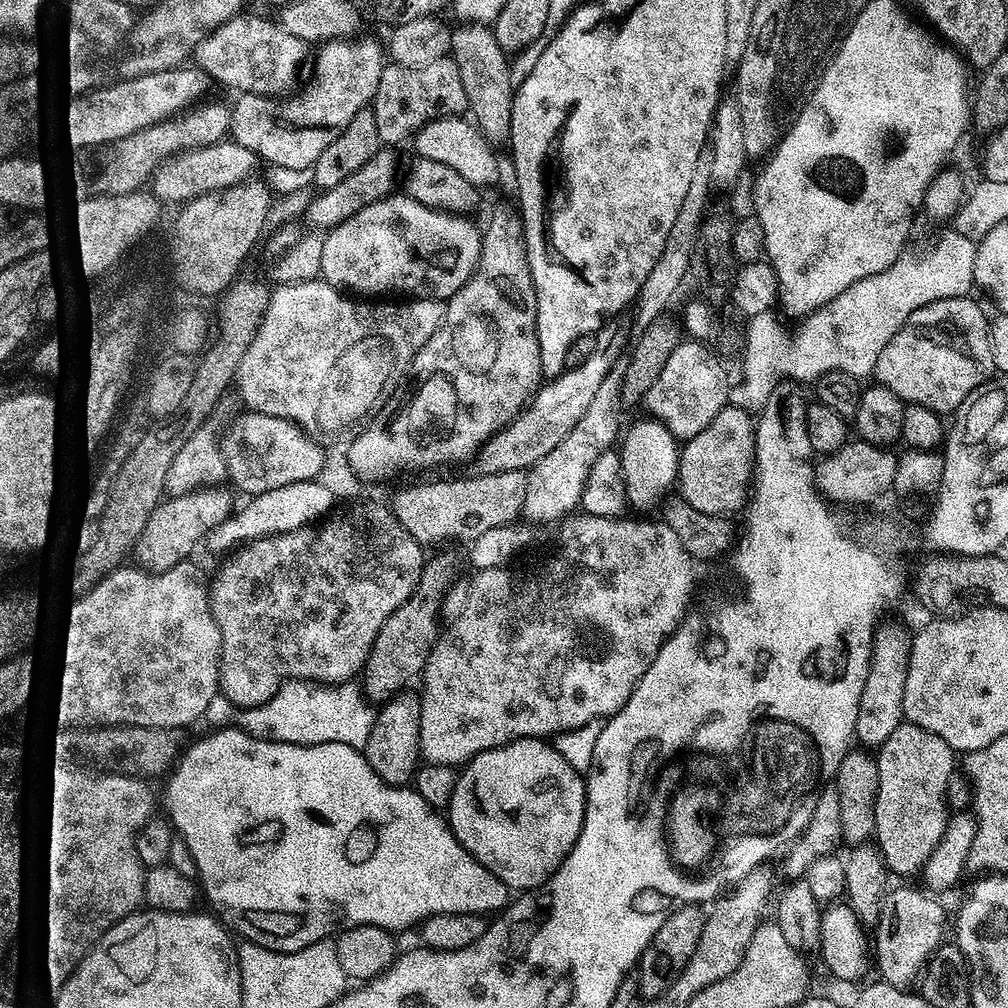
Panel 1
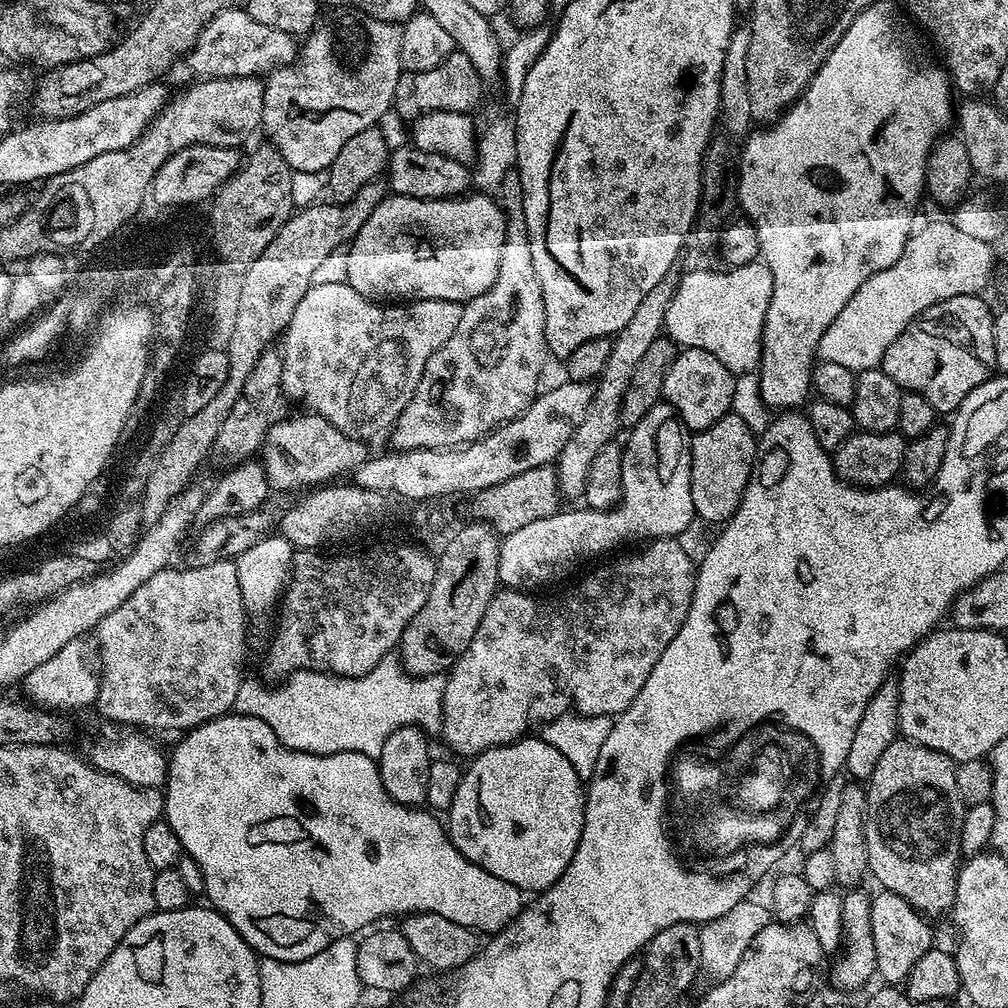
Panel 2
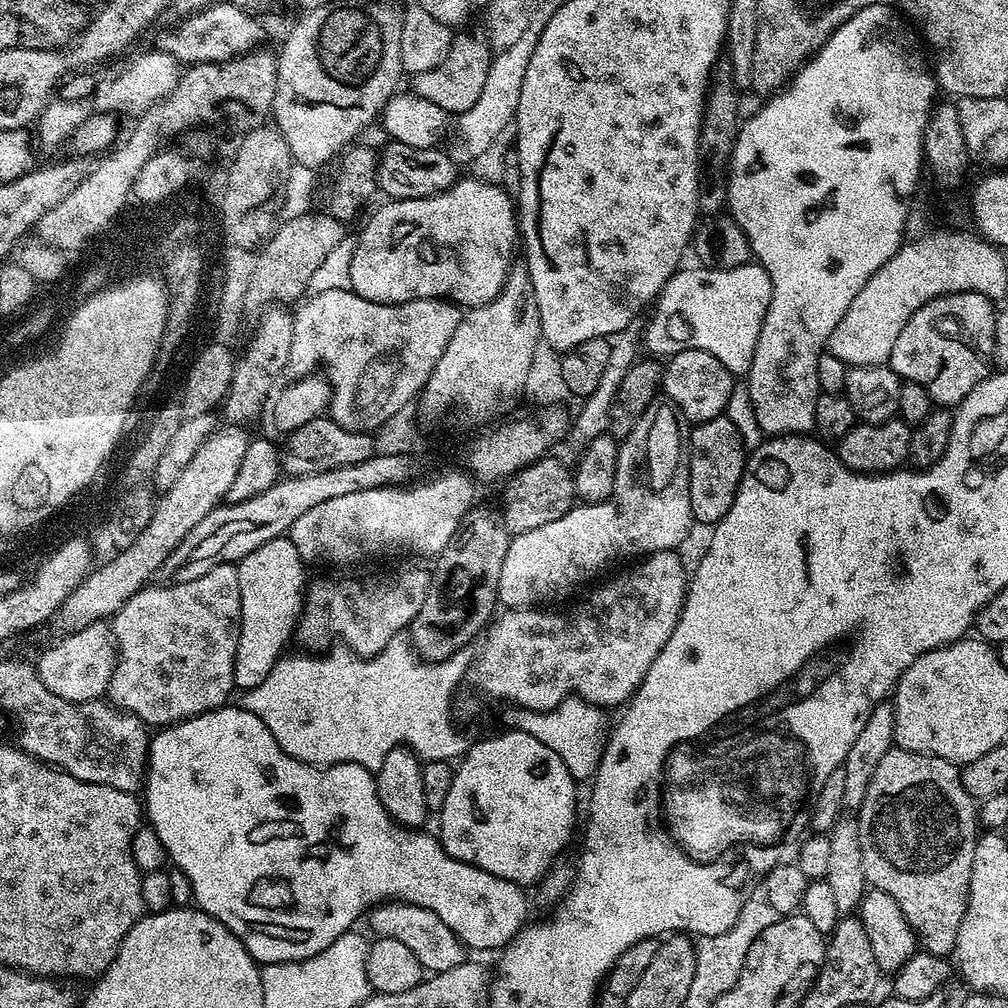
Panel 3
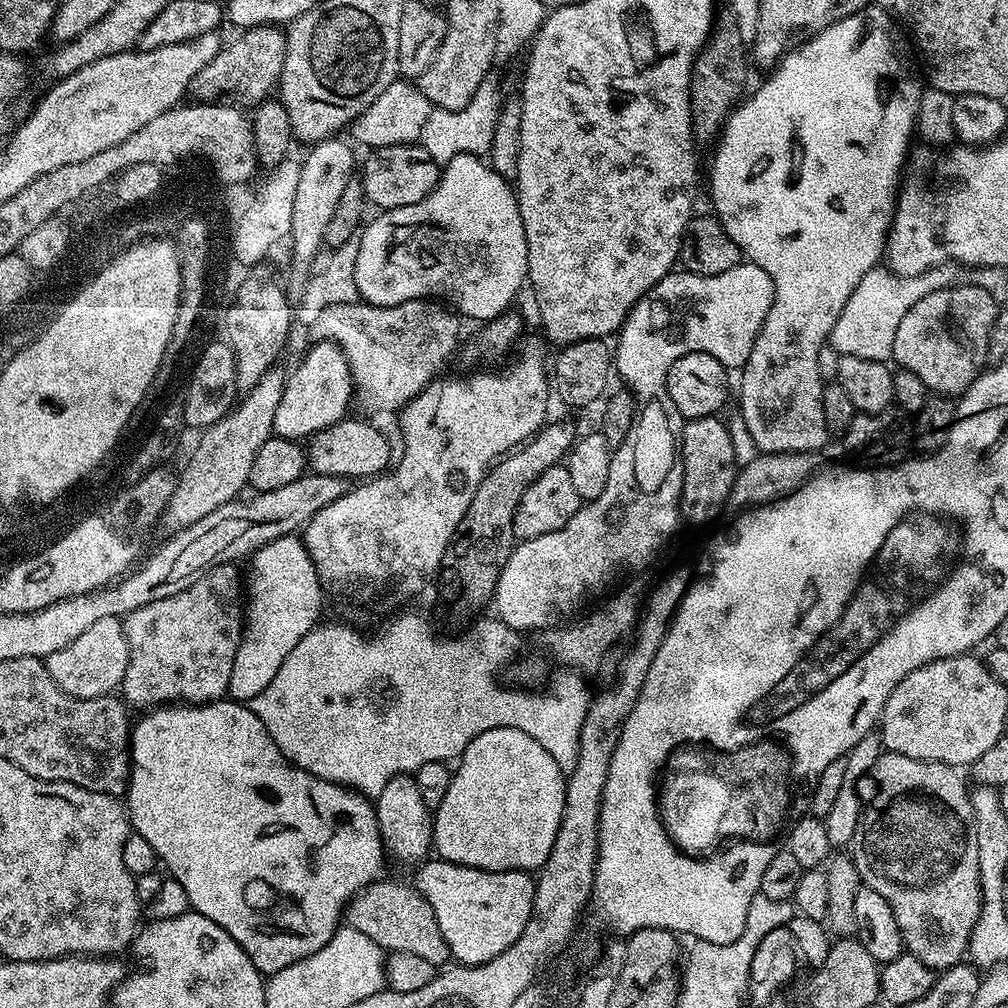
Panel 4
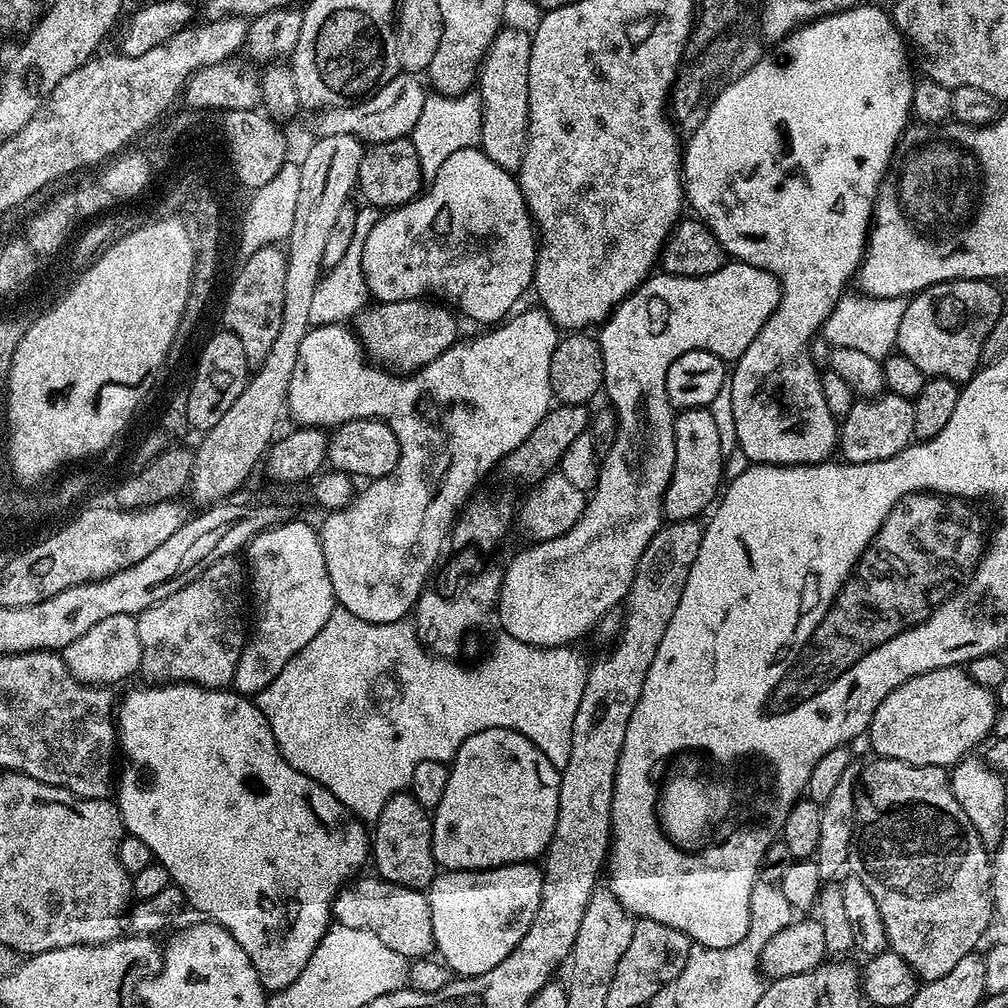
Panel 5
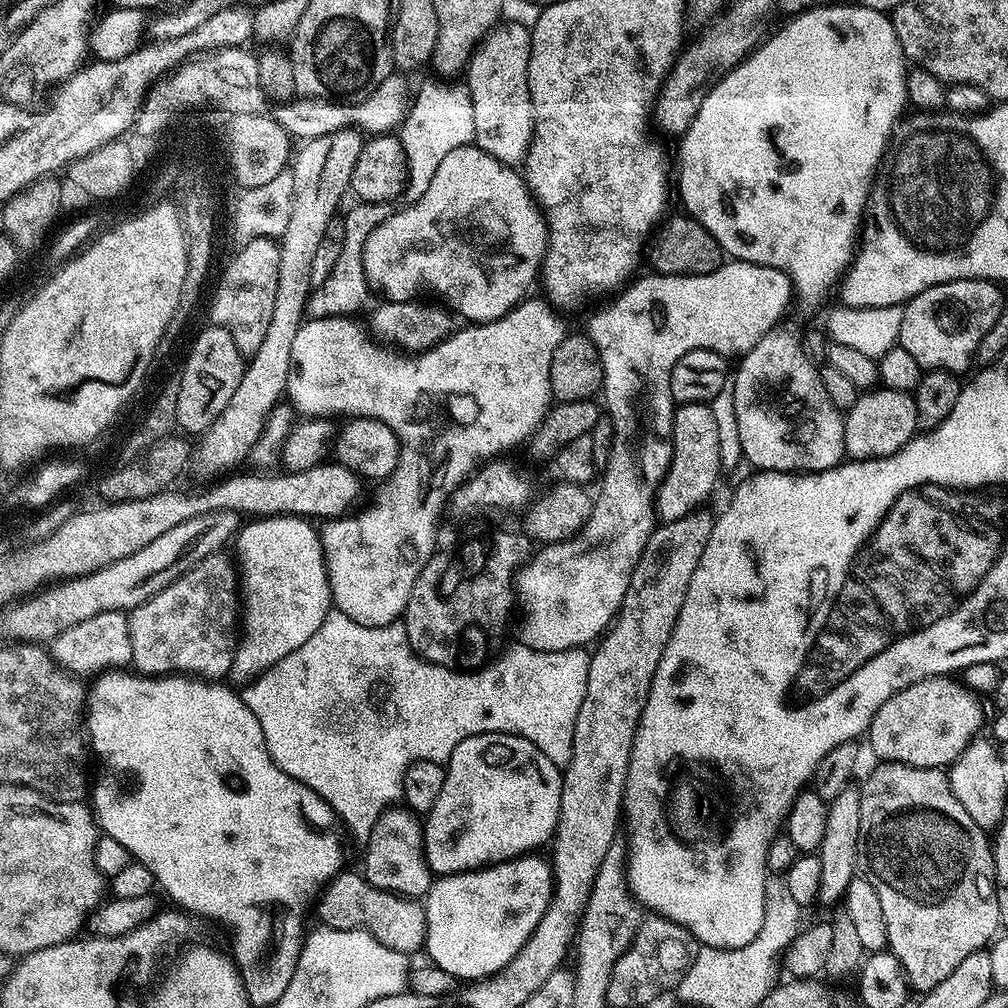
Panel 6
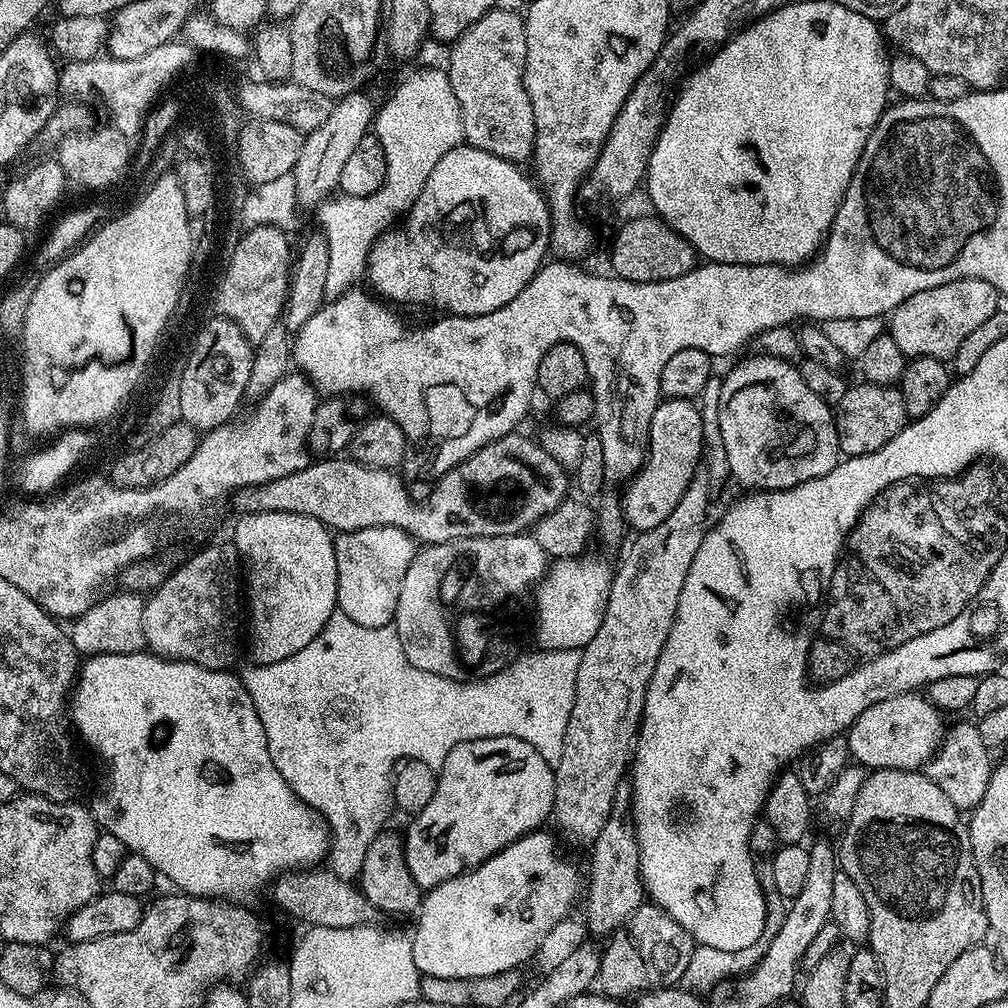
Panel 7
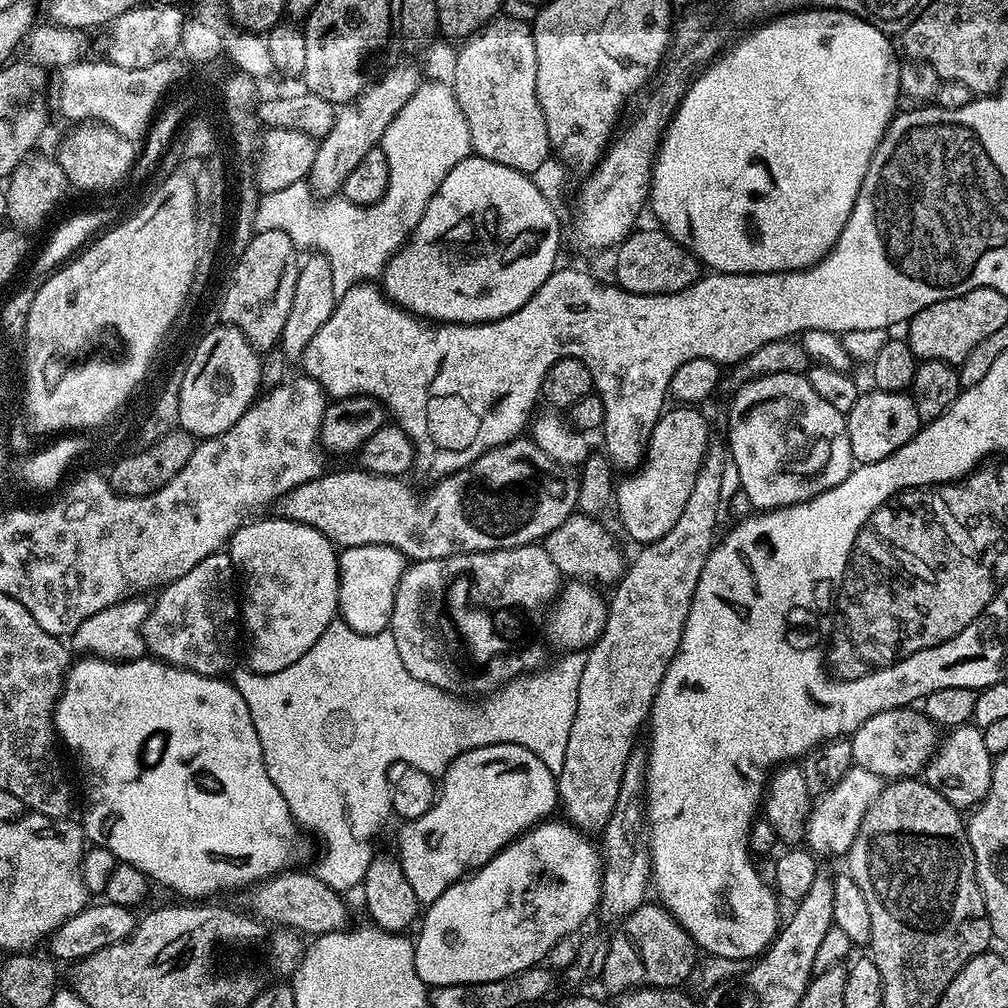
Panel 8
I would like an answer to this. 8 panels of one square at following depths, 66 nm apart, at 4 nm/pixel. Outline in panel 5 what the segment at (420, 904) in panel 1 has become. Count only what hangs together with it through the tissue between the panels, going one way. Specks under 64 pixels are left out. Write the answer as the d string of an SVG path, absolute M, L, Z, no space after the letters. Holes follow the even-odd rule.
M165 684L163 686L143 686L144 688L136 688L133 692L128 692L124 696L124 701L120 704L120 744L124 747L124 752L128 755L128 760L136 768L141 768L142 771L148 775L148 781L141 786L136 792L136 800L124 800L120 804L120 816L124 819L124 824L128 827L127 831L131 835L140 839L151 852L151 859L155 861L159 867L163 868L169 881L176 887L180 888L185 901L190 905L193 904L198 911L201 912L201 917L207 918L213 924L221 924L224 929L230 933L238 942L238 946L245 954L248 955L248 961L252 963L252 969L256 973L256 978L260 983L261 988L265 993L275 994L281 992L286 986L290 986L290 982L294 982L294 978L298 978L298 974L306 966L306 962L310 958L310 954L314 952L318 942L322 939L325 932L330 927L332 899L334 899L341 888L349 883L357 875L359 870L370 856L370 836L369 833L364 833L365 825L361 821L353 818L348 809L342 807L336 799L329 792L325 791L320 784L316 784L308 776L301 775L300 772L294 771L285 761L280 757L280 753L276 751L276 743L273 742L268 731L268 723L264 721L264 717L260 715L259 708L251 699L245 698L232 690L211 690L199 688L196 685L188 684ZM532 862L475 872L441 871L426 892L439 959L457 977L494 970L530 930L544 900L543 889L543 871Z

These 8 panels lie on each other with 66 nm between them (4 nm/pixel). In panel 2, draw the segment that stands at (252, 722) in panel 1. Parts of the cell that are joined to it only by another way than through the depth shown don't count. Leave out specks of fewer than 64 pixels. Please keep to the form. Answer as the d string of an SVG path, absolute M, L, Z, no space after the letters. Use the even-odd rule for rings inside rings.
M385 658L374 665L365 676L336 676L332 672L311 672L302 670L284 677L275 686L259 684L256 680L241 679L238 694L234 698L234 709L239 715L262 718L270 730L290 750L309 752L325 756L339 752L357 752L367 756L379 757L382 742L399 728L413 724L425 734L436 734L440 730L441 710L444 704L443 675L409 676L404 665L396 658Z

